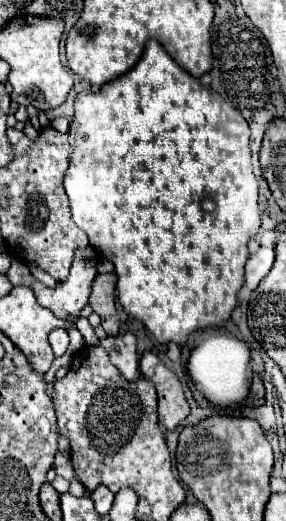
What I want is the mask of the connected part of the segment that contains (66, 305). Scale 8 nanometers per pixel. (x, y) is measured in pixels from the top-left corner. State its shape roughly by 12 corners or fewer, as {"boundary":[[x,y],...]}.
{"boundary":[[75,251],[67,281],[49,289],[35,281],[37,301],[77,323],[87,305],[97,251]]}

